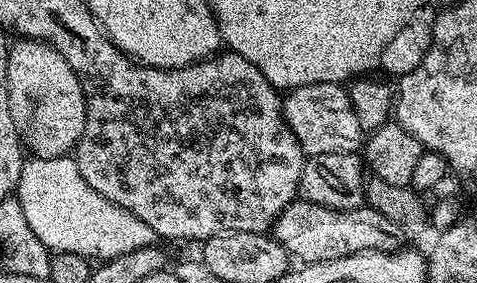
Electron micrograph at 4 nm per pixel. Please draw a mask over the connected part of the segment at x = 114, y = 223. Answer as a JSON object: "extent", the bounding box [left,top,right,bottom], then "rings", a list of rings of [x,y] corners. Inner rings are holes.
{"extent":[16,154,156,260],"rings":[[[68,154],[50,159],[35,156],[27,159],[19,176],[16,196],[23,206],[23,214],[26,215],[26,220],[35,236],[53,253],[78,253],[90,260],[95,260],[96,257],[98,260],[109,260],[132,250],[153,245],[156,240],[152,227],[126,209],[102,198],[82,176],[75,157]]]}

